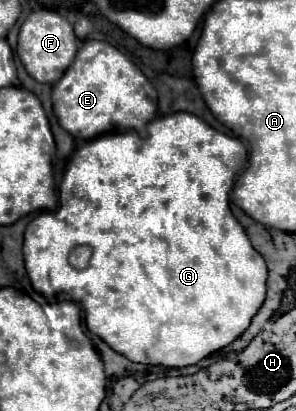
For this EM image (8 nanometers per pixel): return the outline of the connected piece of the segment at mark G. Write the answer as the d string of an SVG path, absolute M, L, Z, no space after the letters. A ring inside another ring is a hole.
M175 112L169 116L155 118L145 126L143 134L129 130L129 132L105 134L95 140L89 140L73 154L69 170L63 176L63 182L59 186L59 202L61 202L59 208L55 212L47 211L37 214L25 230L23 254L25 254L25 268L33 288L49 299L60 294L67 294L73 302L81 304L89 332L97 334L115 352L123 354L125 358L133 362L151 364L151 366L167 366L167 368L185 368L229 346L235 338L239 338L247 330L251 318L261 308L265 300L265 282L267 282L267 266L263 256L251 246L243 226L235 220L229 208L229 192L233 189L237 172L244 169L245 162L247 162L247 150L239 138L213 130L207 122L203 122L201 118L189 112ZM79 244L87 244L93 248L93 258L89 266L83 270L77 270L67 262L71 248Z

